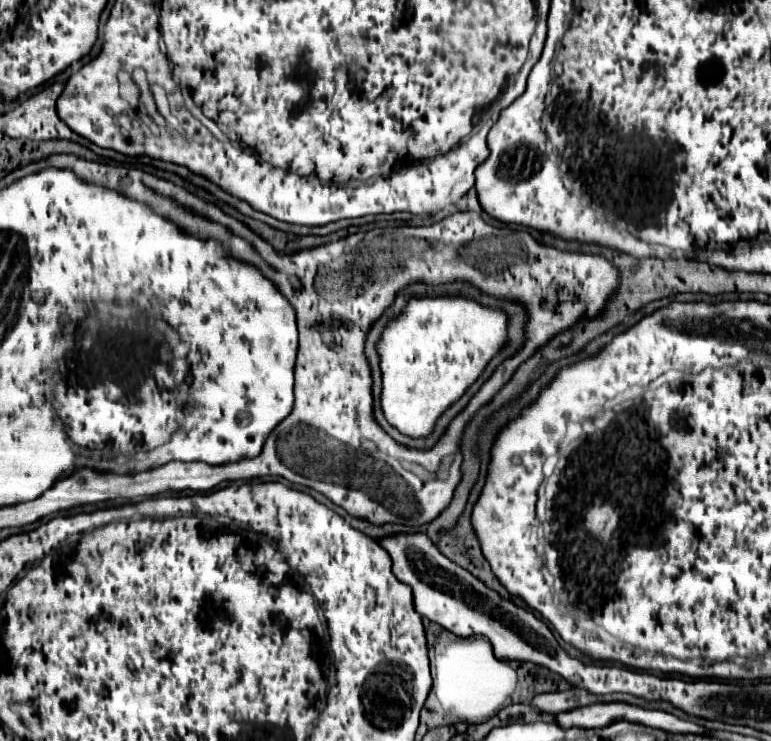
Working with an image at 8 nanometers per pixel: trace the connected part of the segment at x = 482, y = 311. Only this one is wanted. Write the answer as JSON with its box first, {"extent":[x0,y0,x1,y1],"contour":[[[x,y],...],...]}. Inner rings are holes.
{"extent":[376,295,508,439],"contour":[[[444,295],[438,299],[432,297],[412,297],[404,311],[390,319],[376,343],[382,371],[382,395],[380,409],[390,427],[412,439],[430,437],[440,415],[456,403],[468,387],[484,373],[486,365],[508,347],[508,317],[502,309],[490,309],[474,299],[462,295]]]}

